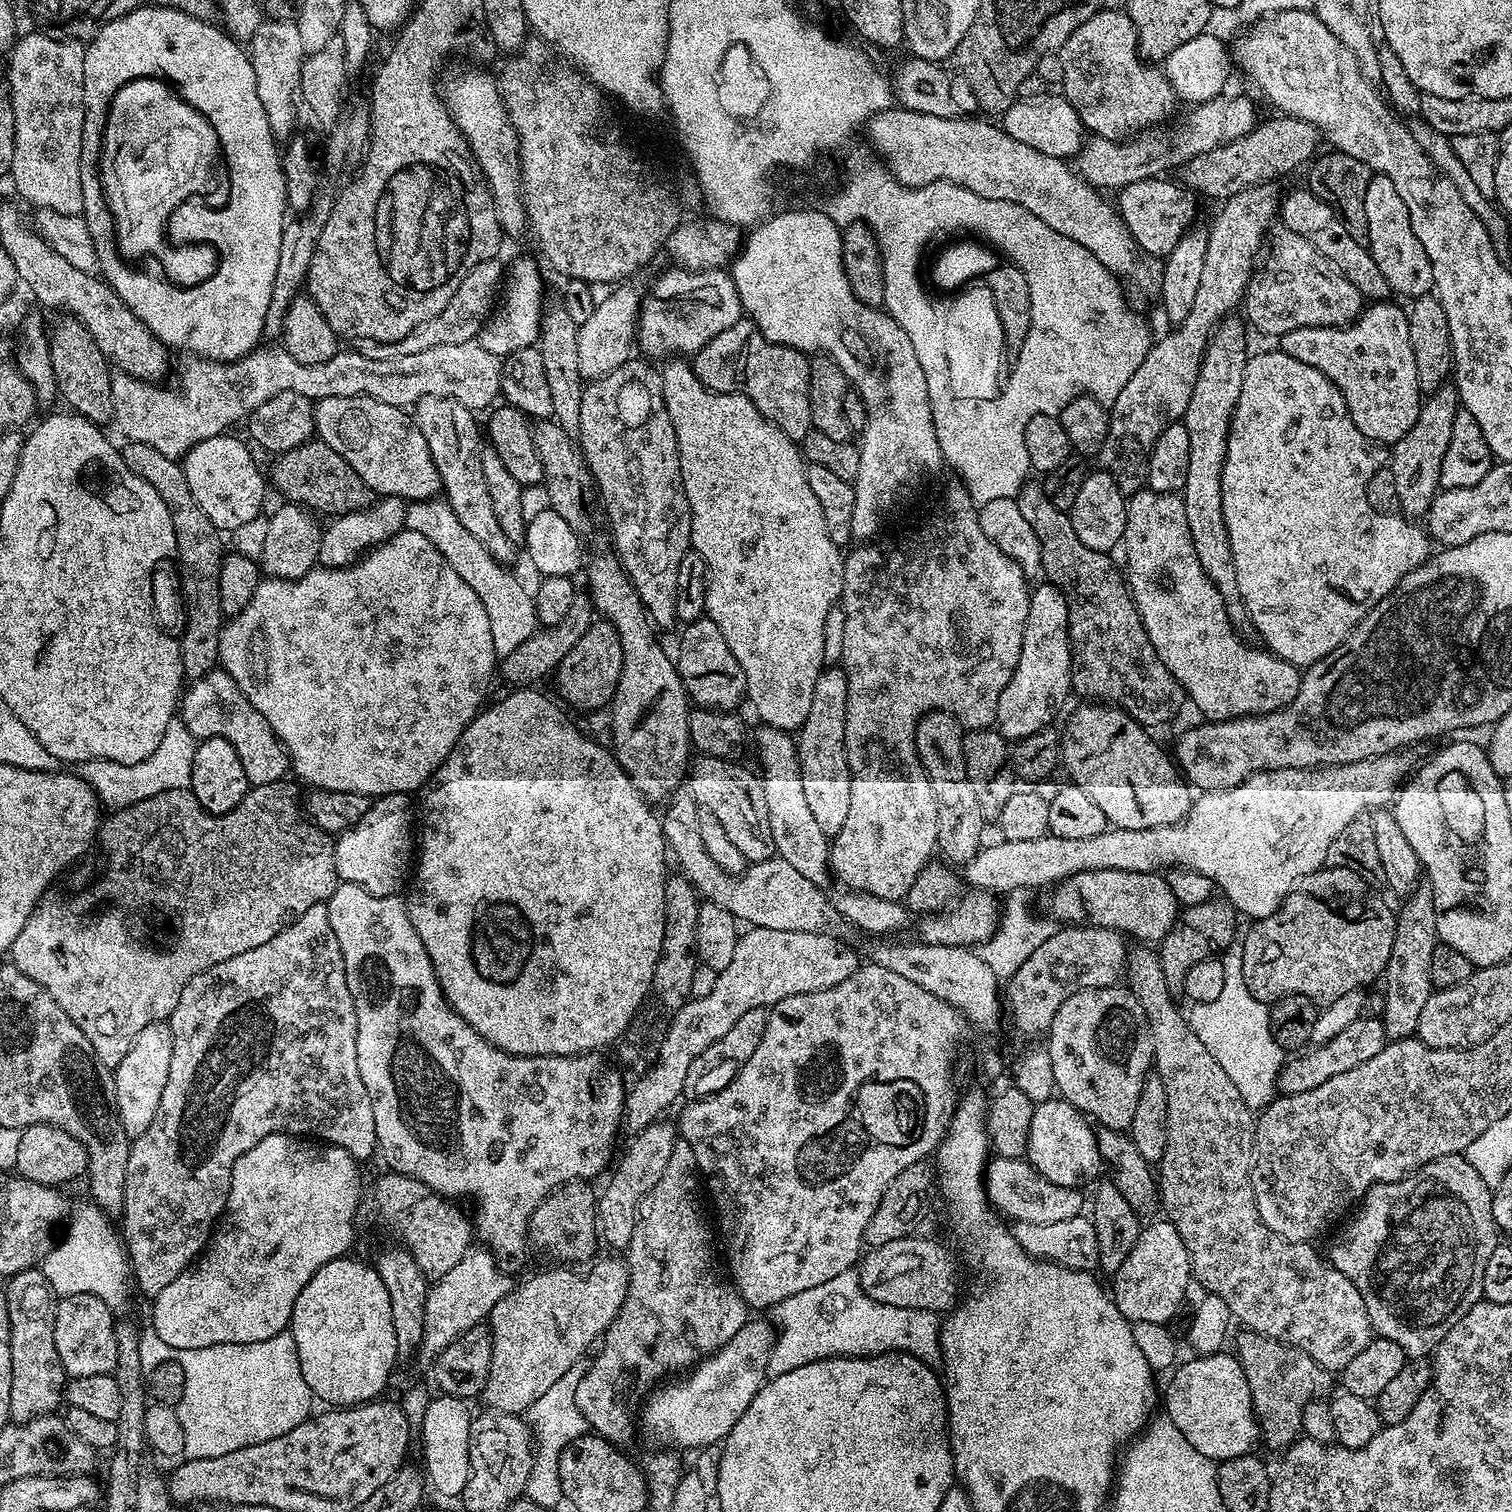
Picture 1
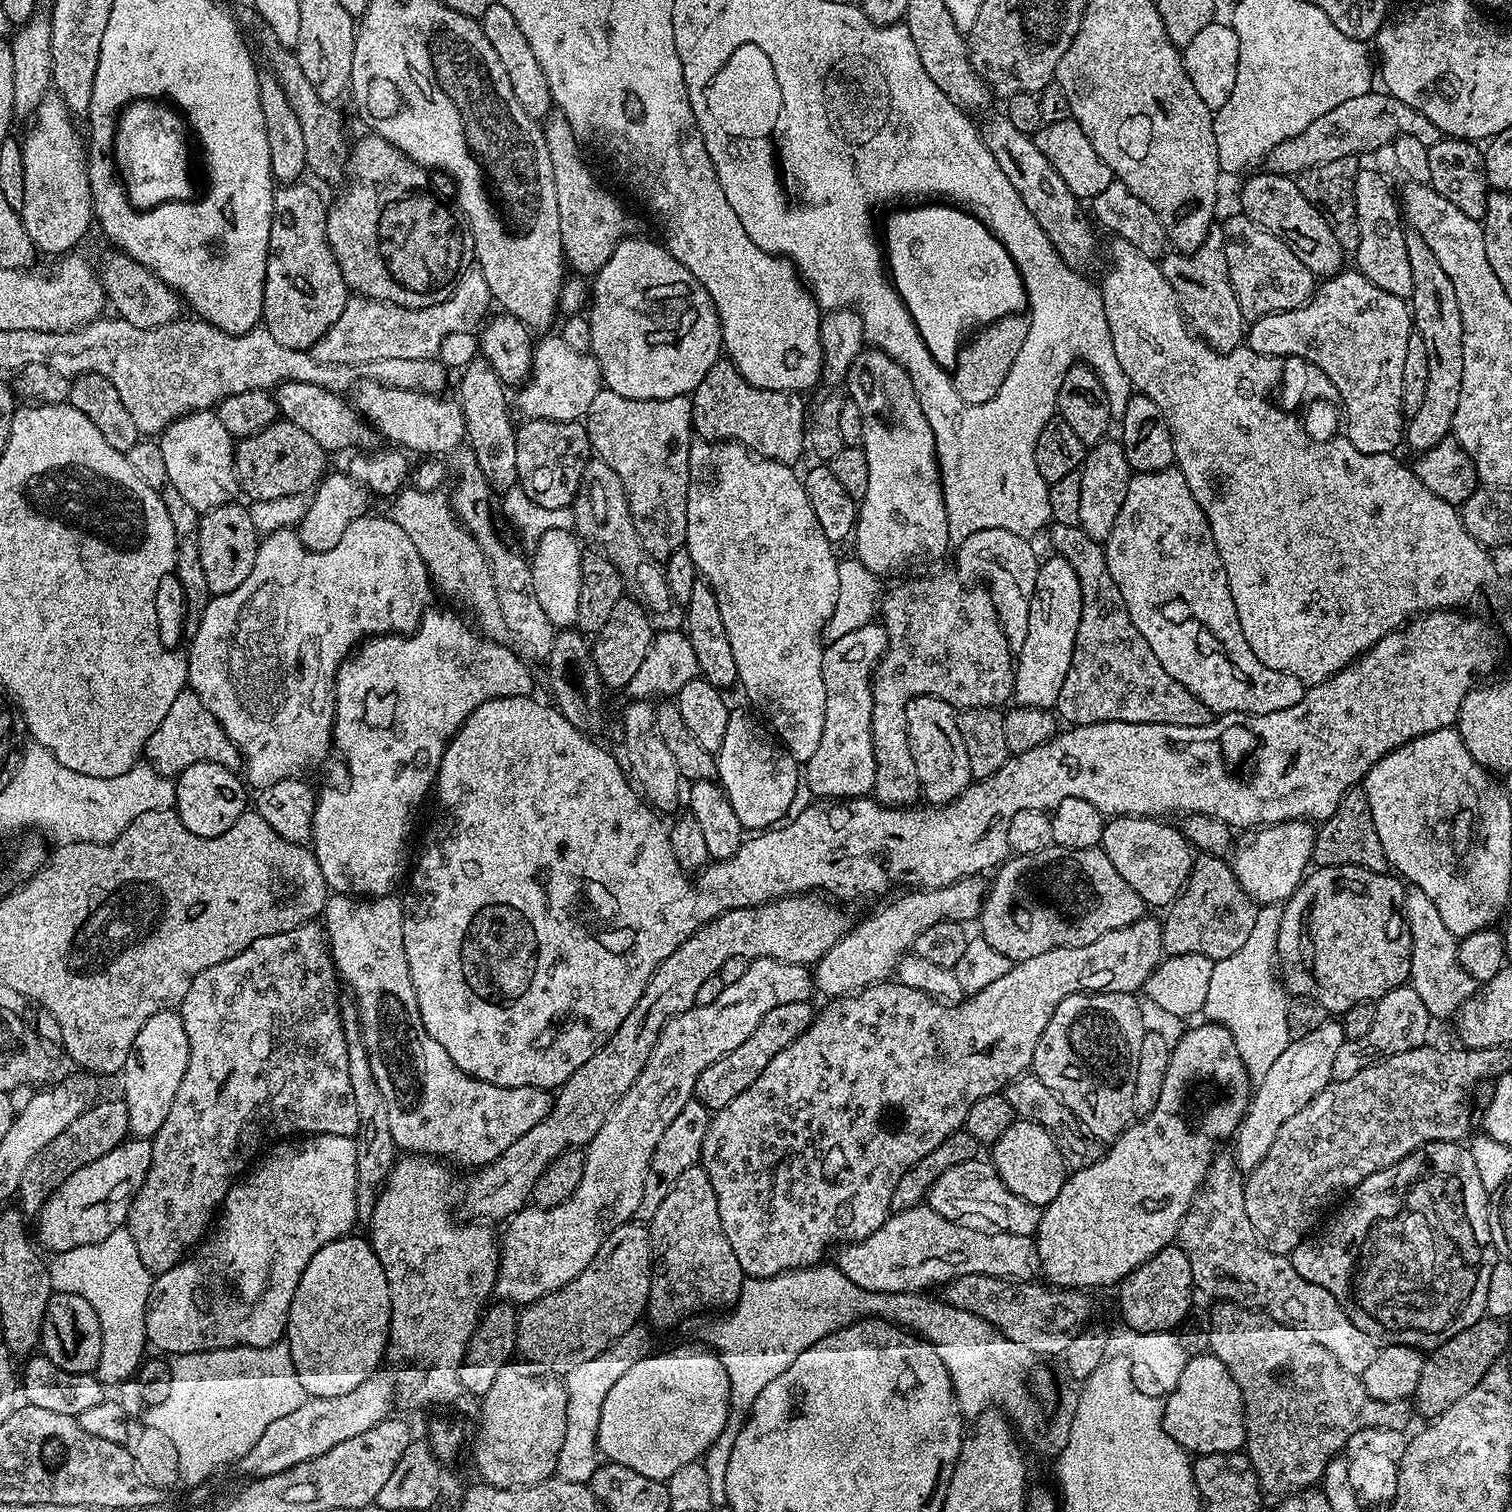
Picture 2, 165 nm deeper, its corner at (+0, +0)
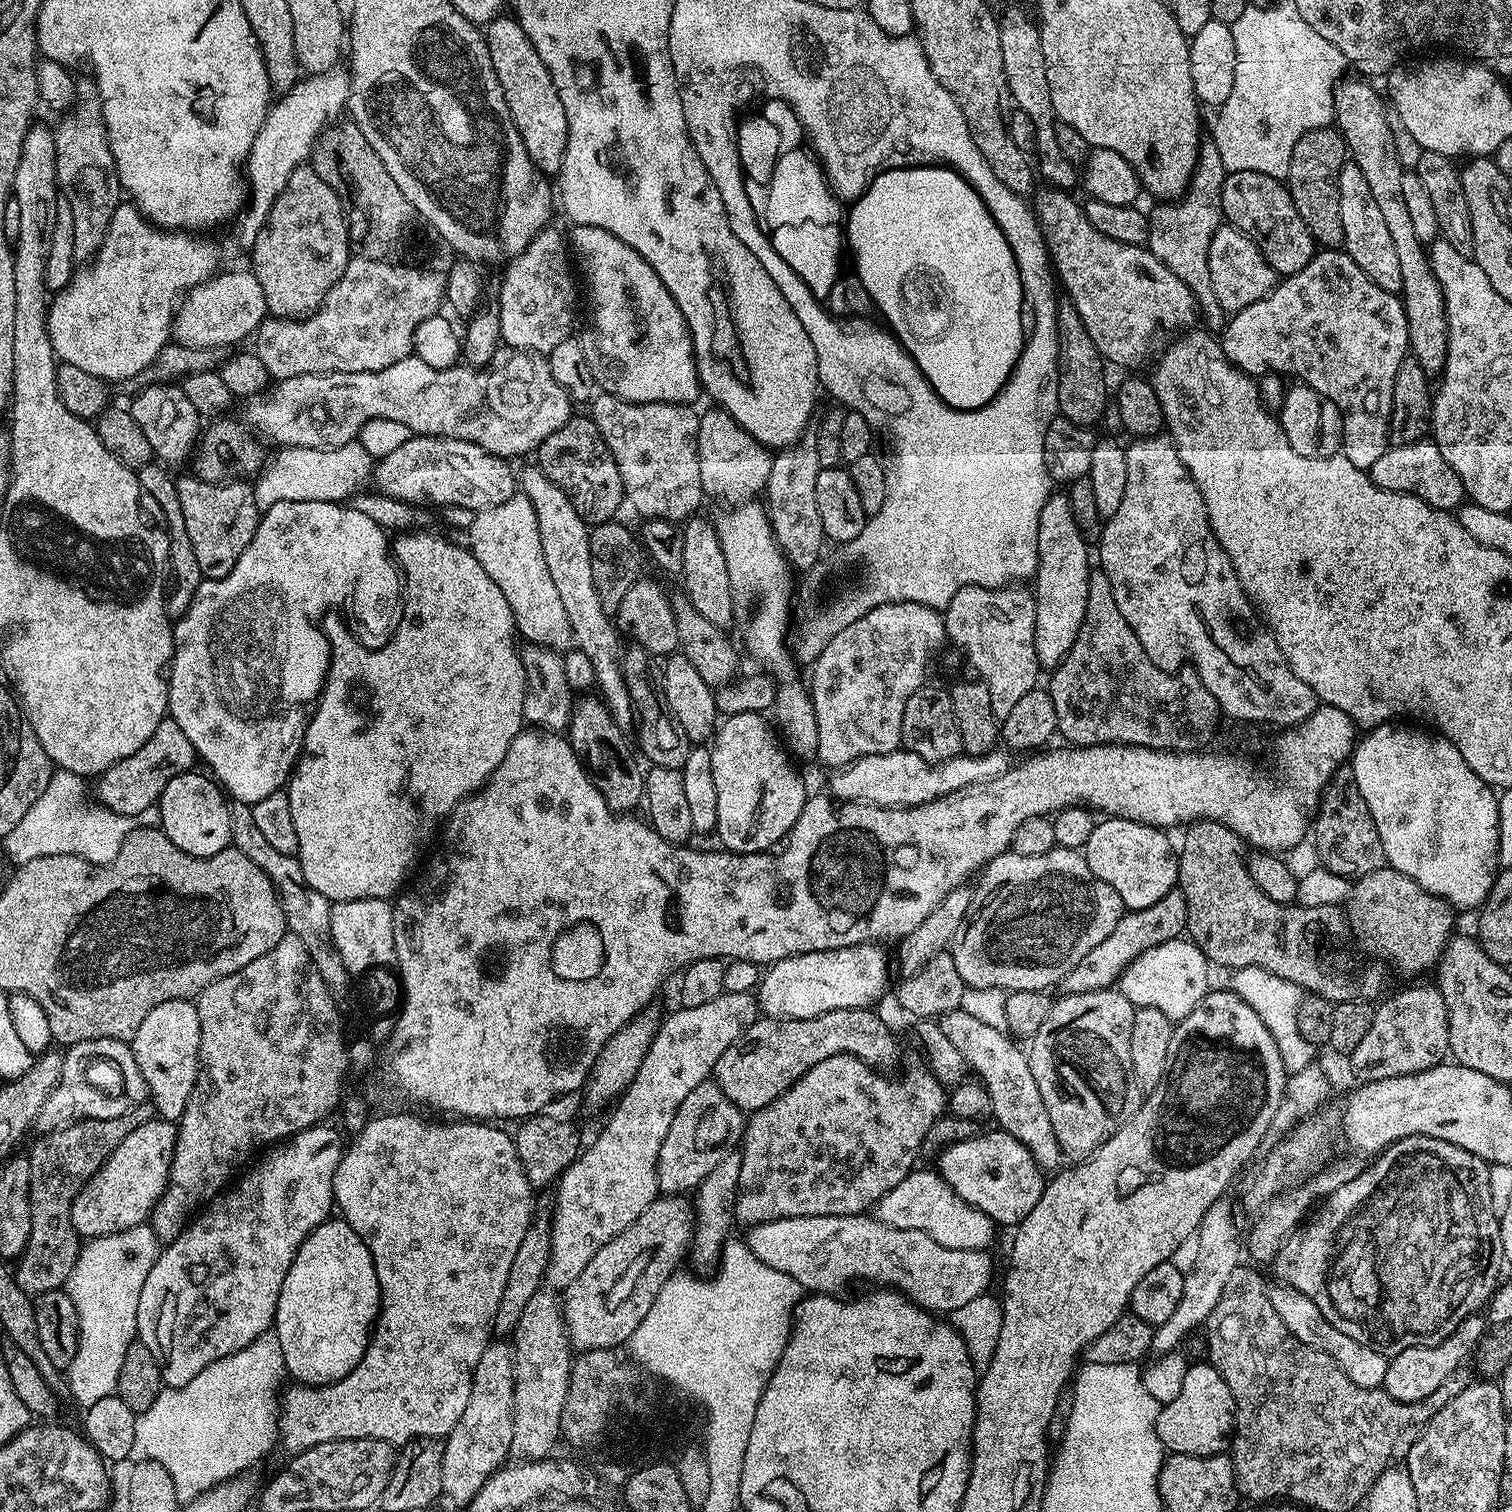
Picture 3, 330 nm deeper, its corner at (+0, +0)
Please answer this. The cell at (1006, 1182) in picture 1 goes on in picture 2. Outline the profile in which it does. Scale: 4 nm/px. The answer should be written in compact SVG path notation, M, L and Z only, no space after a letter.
M984 1158L962 1162L962 1166L950 1166L950 1170L946 1170L946 1174L942 1174L942 1178L938 1178L928 1191L926 1203L947 1220L964 1222L969 1219L967 1216L977 1216L992 1224L988 1226L993 1229L1019 1236L1032 1236L1040 1224L1041 1209L1011 1192Z

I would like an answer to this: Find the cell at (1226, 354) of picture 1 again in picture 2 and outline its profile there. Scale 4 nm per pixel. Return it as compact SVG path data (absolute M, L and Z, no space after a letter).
M1213 226L1193 252L1169 251L1159 265L1166 282L1174 286L1178 306L1189 328L1201 340L1205 340L1215 352L1229 352L1245 343L1246 321L1228 277L1223 227Z

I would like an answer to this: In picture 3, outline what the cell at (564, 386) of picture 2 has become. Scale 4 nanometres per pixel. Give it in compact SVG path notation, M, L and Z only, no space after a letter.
M507 346L497 348L494 358L483 368L457 366L446 370L434 370L434 366L426 366L426 362L422 362L422 358L413 354L394 362L394 366L386 366L386 370L378 370L377 372L323 372L317 376L314 374L298 374L294 378L286 378L273 383L261 395L247 397L243 404L243 423L257 437L263 438L269 445L271 445L270 443L276 444L275 446L280 448L337 448L338 446L346 446L351 440L359 437L360 427L366 422L370 422L374 418L390 418L394 422L402 422L402 426L406 426L417 436L445 436L451 440L465 440L471 444L482 446L482 450L486 450L490 454L505 458L524 456L527 452L535 453L543 440L550 438L550 434L554 434L554 430L558 430L574 415L574 409L572 409L574 408L574 401L568 397L562 386L558 386L558 382L554 382L554 374L550 374L547 359L539 352L518 352Z

